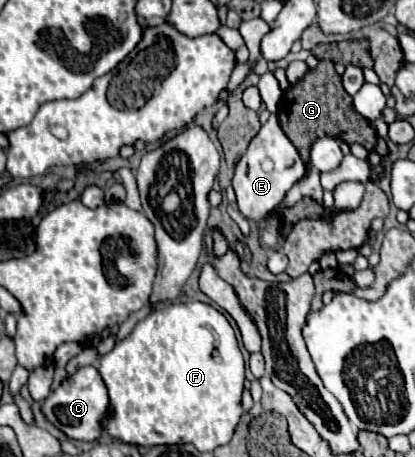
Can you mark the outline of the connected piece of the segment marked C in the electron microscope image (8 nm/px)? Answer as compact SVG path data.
M82 366L74 376L62 380L58 390L54 390L48 398L40 402L40 410L50 424L54 424L60 432L64 432L70 440L96 440L102 436L100 420L108 408L106 386L94 366Z

